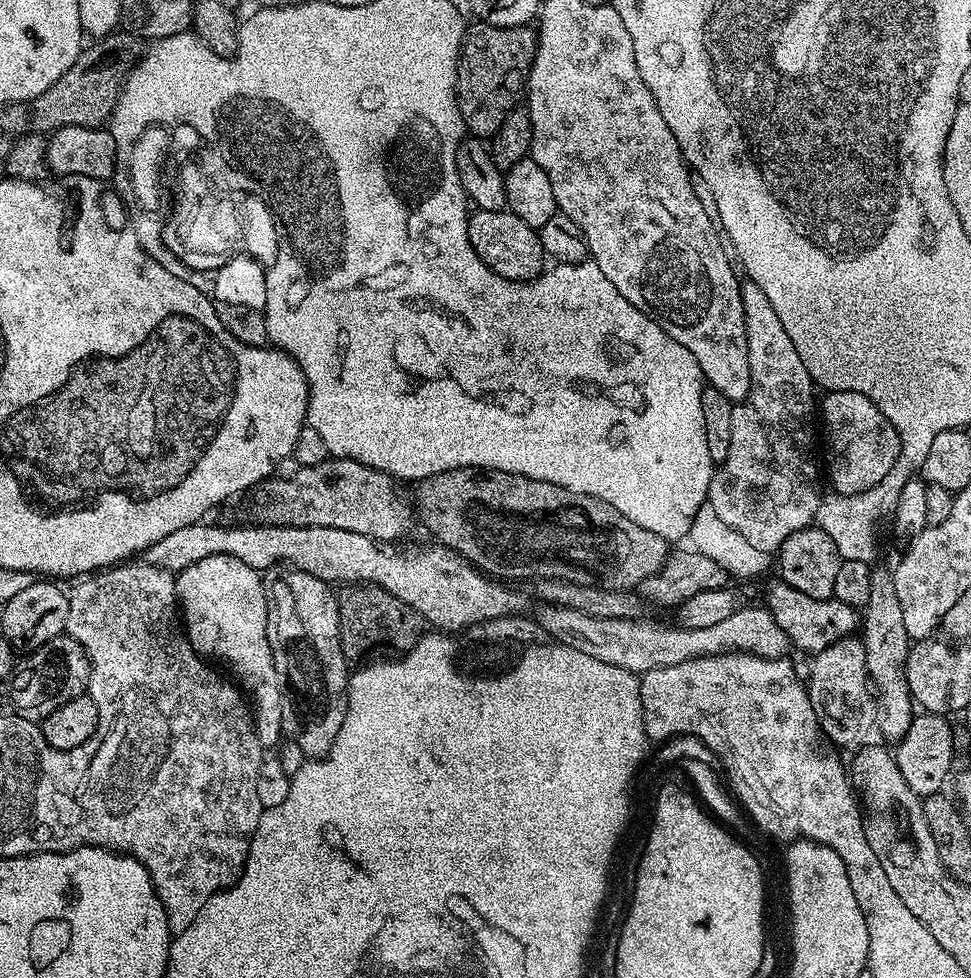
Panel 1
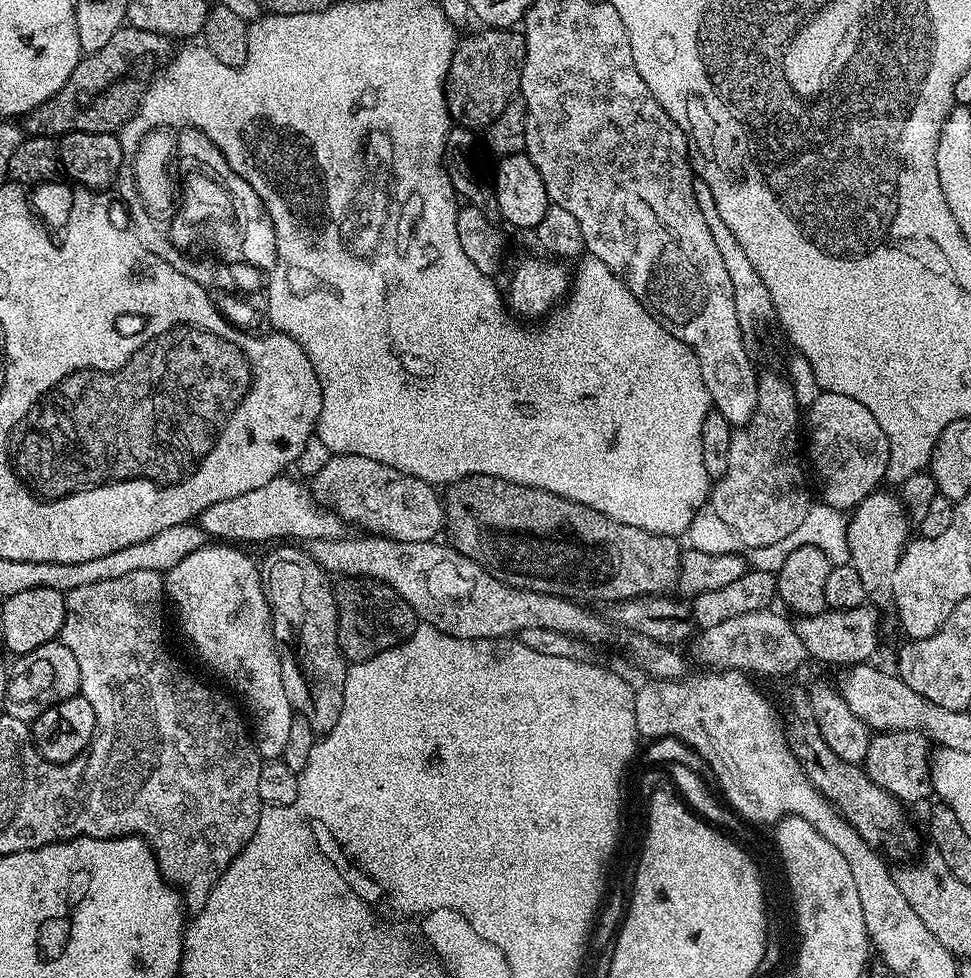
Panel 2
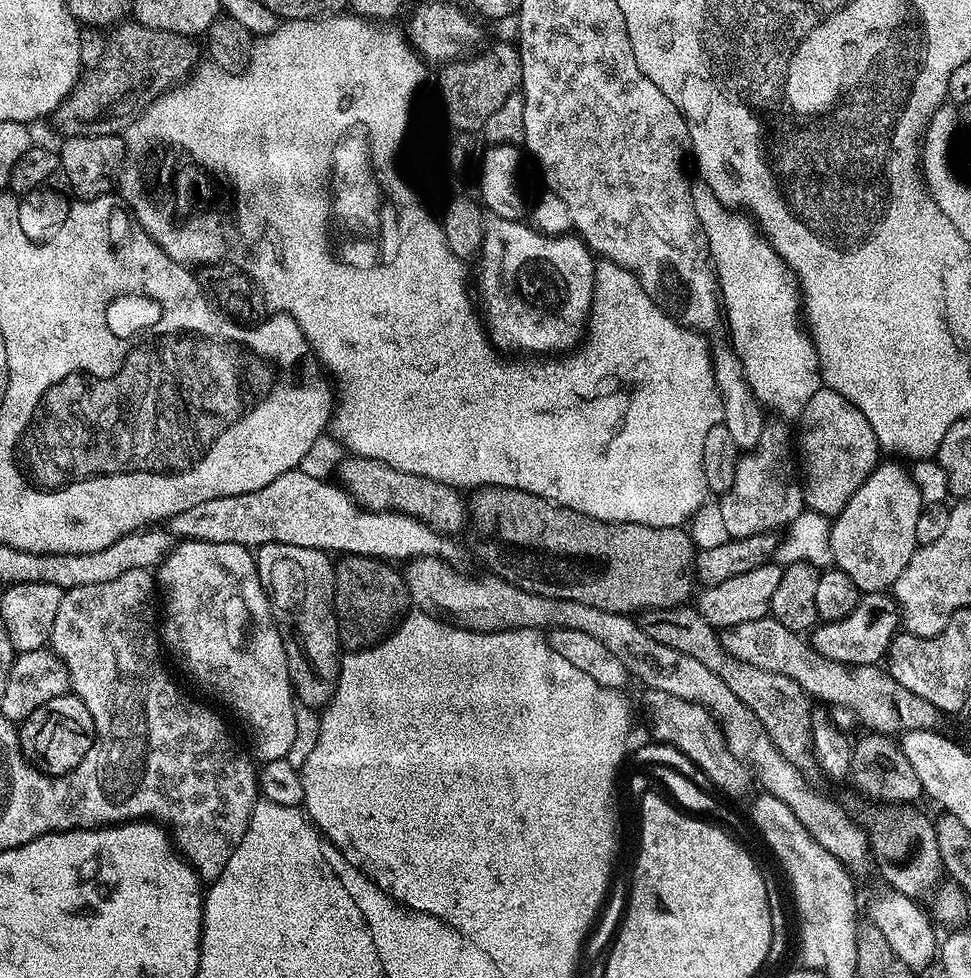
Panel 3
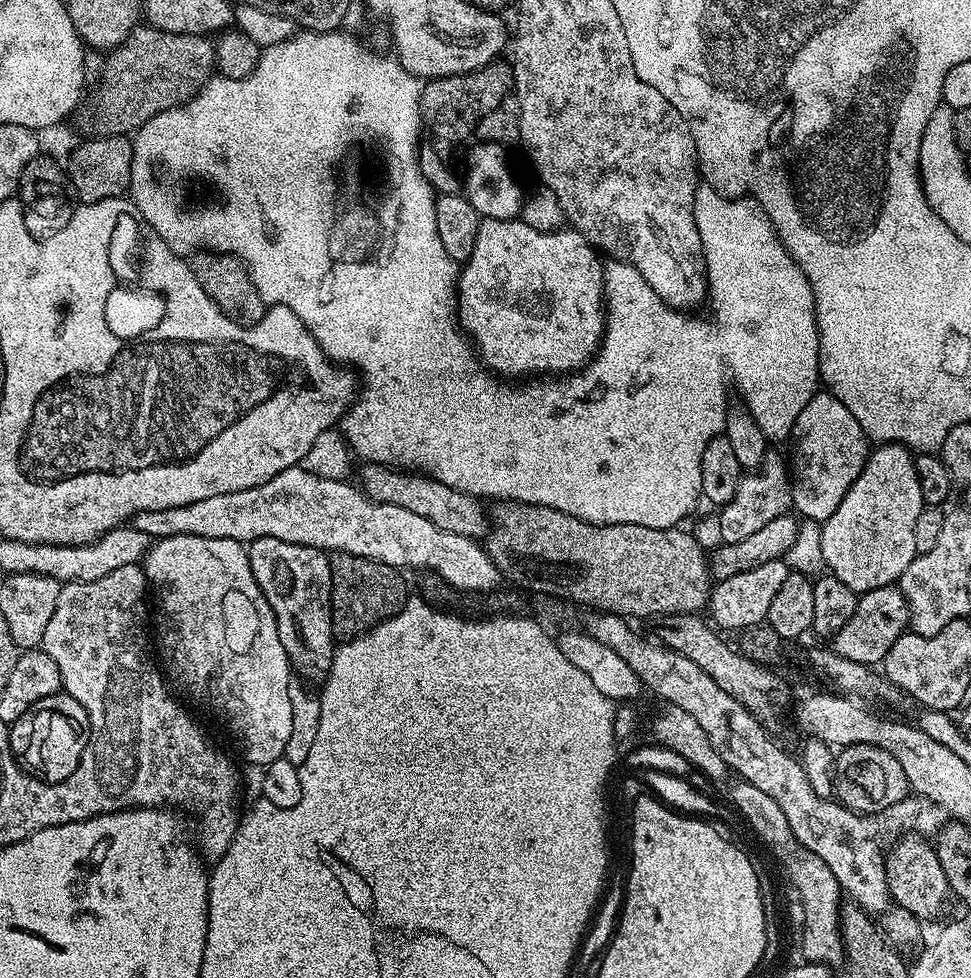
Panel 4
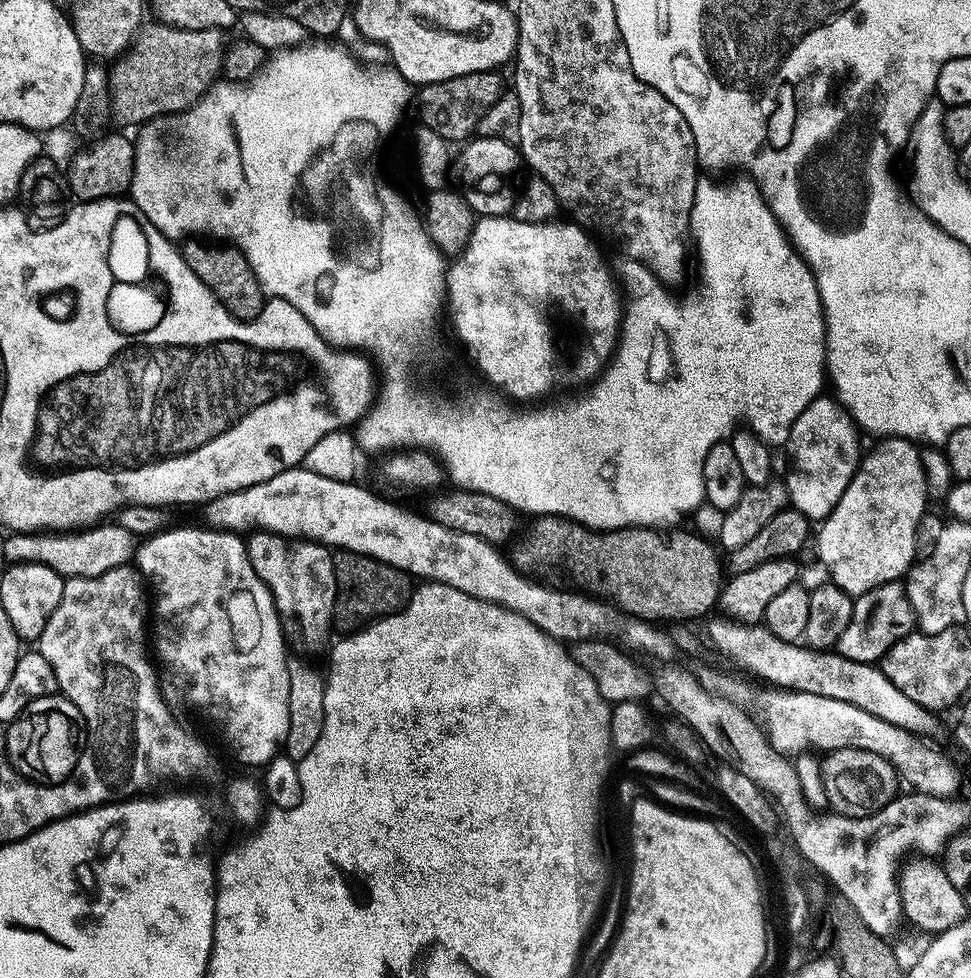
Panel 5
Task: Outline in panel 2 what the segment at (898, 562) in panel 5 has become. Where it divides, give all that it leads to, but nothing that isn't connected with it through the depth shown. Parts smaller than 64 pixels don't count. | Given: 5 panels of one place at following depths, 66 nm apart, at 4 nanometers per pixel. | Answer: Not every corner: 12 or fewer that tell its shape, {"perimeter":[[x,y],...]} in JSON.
{"perimeter":[[895,491],[871,492],[848,522],[849,561],[888,604],[910,539]]}

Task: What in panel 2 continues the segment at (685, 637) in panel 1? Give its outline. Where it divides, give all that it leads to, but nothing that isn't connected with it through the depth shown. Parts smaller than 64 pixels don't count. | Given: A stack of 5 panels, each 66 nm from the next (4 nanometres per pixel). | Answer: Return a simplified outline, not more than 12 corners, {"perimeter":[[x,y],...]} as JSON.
{"perimeter":[[772,611],[703,629],[697,662],[788,676],[809,659]]}

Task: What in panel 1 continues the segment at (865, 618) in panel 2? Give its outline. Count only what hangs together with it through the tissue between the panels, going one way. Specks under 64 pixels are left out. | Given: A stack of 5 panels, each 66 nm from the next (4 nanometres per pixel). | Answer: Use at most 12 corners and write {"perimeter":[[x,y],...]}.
{"perimeter":[[775,582],[766,607],[793,649],[826,650],[858,628],[857,609]]}

